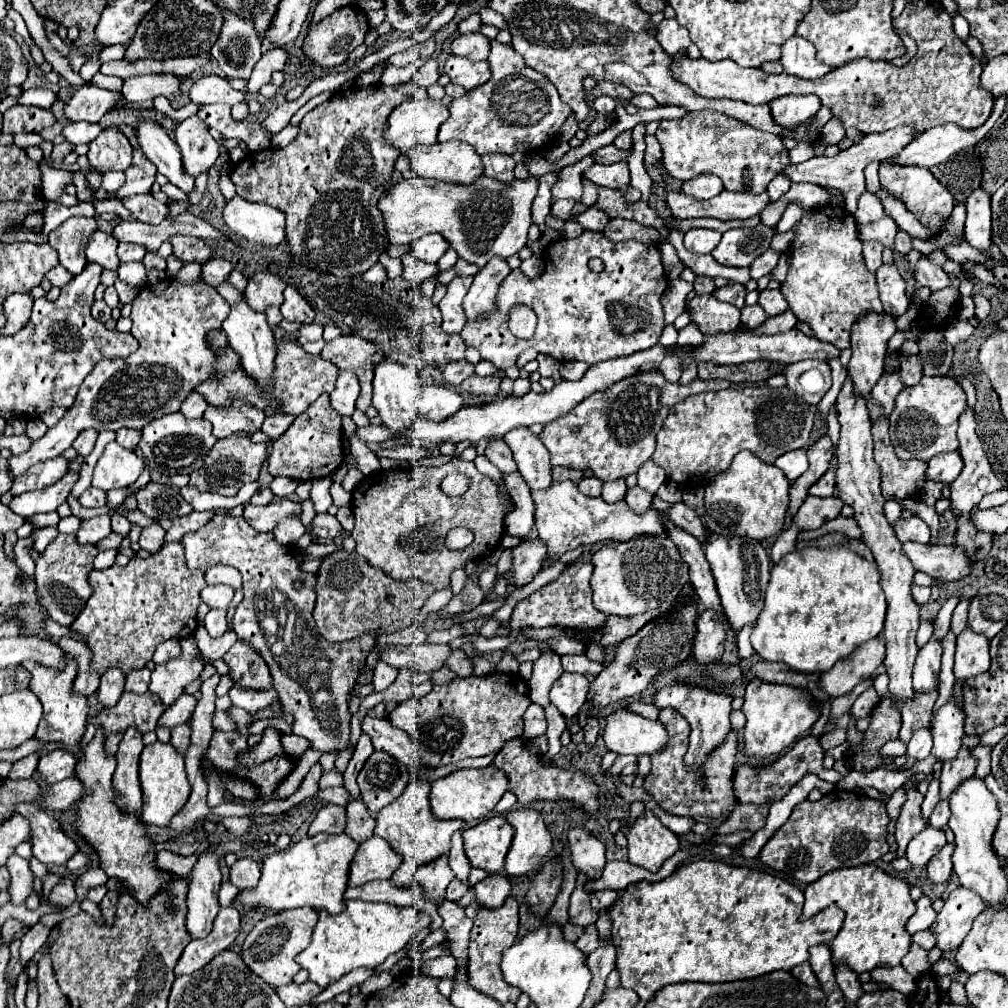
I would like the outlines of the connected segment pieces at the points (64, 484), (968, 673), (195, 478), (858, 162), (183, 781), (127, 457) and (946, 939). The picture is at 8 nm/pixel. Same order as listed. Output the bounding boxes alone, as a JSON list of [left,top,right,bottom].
[[9,471,79,517],[955,627,991,679],[189,437,267,495],[783,127,913,213],[139,741,191,827],[93,441,145,491],[931,887,983,953]]

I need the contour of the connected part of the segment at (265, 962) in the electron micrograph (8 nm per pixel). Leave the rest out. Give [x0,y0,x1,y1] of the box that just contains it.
[241,907,317,987]

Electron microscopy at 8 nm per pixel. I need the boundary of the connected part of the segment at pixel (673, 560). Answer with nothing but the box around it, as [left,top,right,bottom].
[591,535,689,615]

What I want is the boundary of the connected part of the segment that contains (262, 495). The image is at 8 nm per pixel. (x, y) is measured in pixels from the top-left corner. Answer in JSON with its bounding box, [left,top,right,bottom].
[251,487,275,505]

